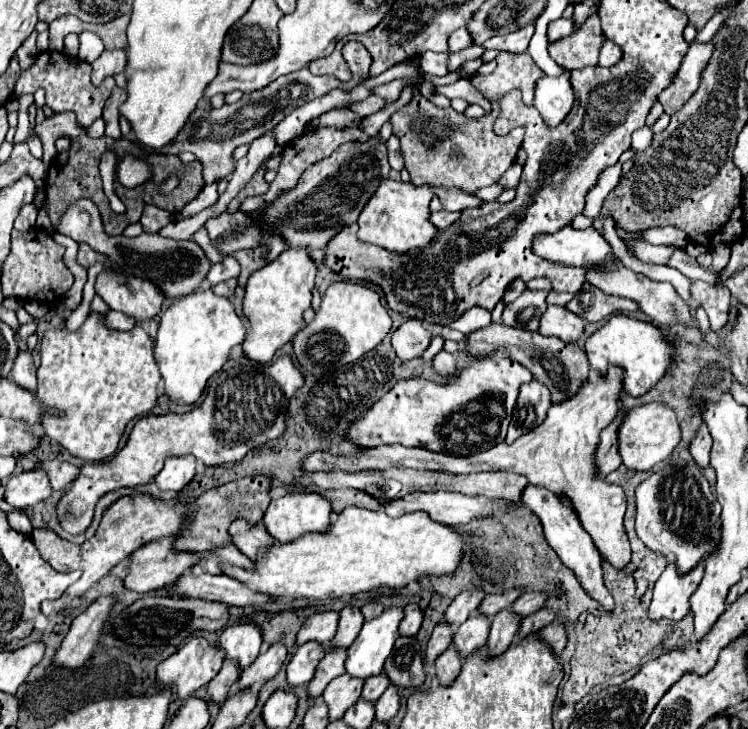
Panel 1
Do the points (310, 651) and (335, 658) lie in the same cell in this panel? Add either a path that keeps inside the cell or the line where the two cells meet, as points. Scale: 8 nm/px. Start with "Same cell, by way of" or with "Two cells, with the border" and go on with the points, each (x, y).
Two cells, with the border (308, 685), (308, 683), (311, 682), (312, 677), (315, 675), (319, 662), (325, 657), (326, 648)

